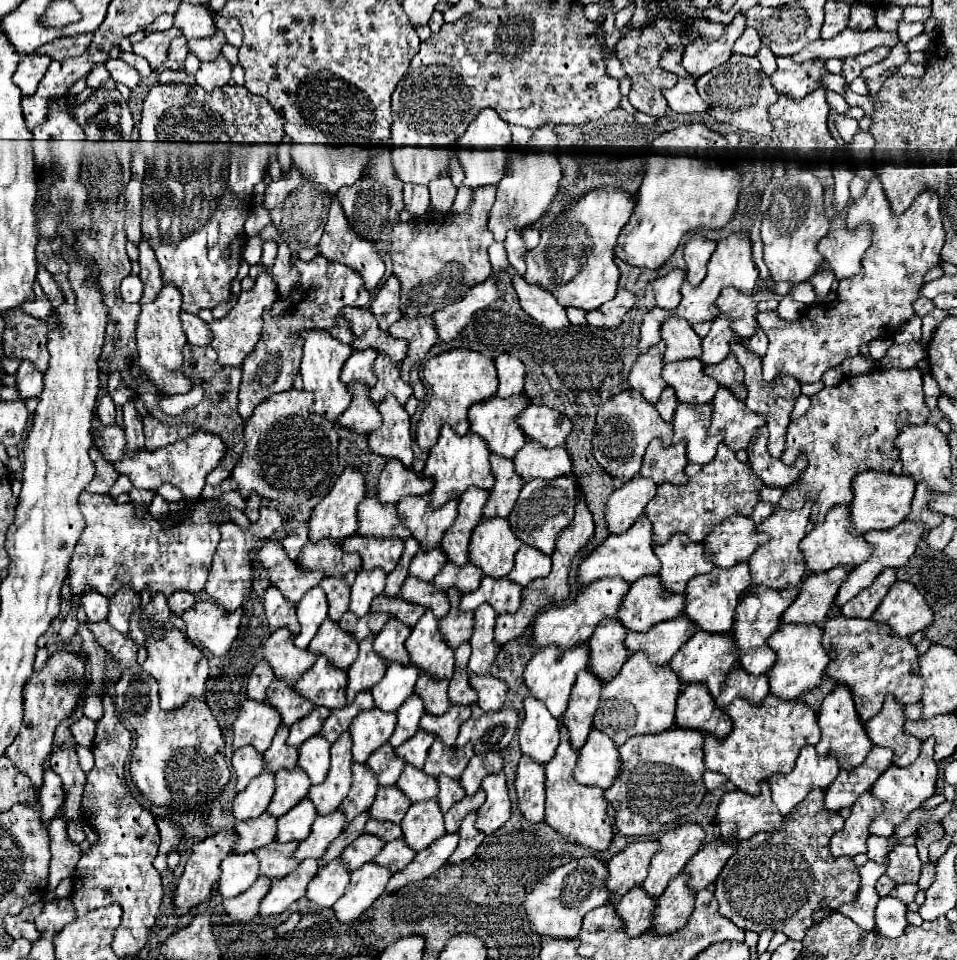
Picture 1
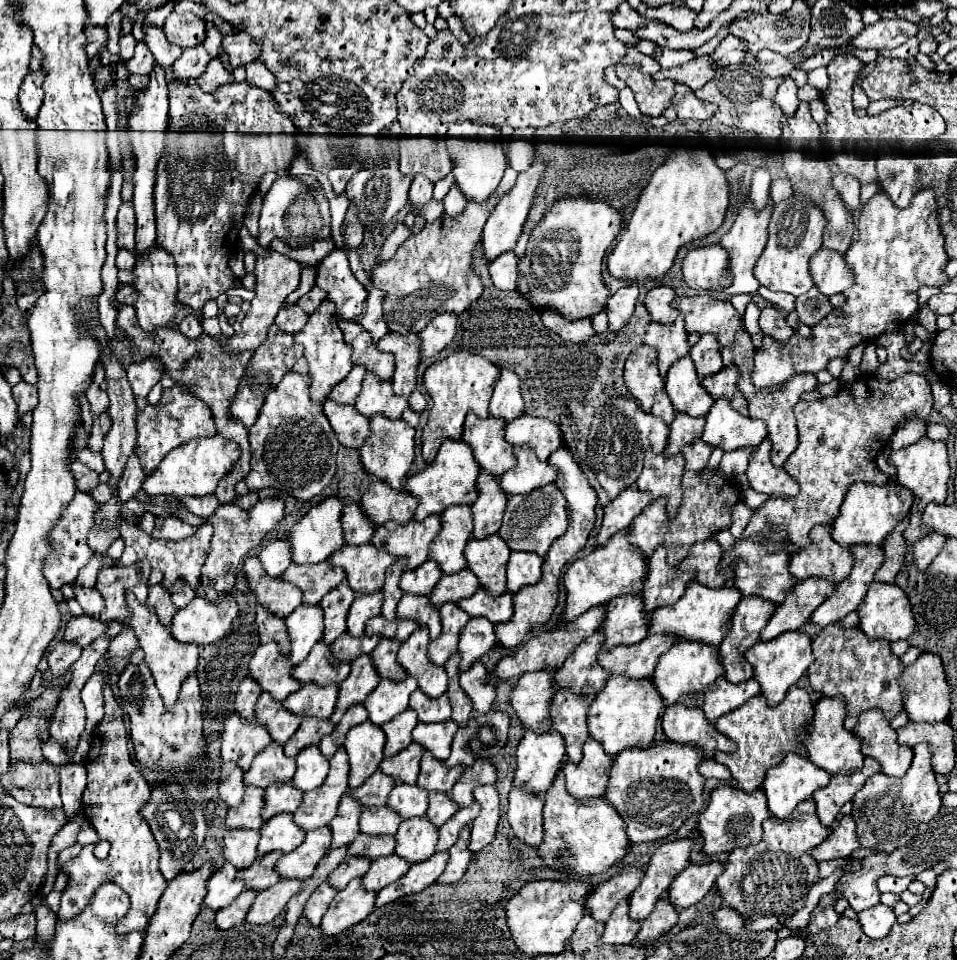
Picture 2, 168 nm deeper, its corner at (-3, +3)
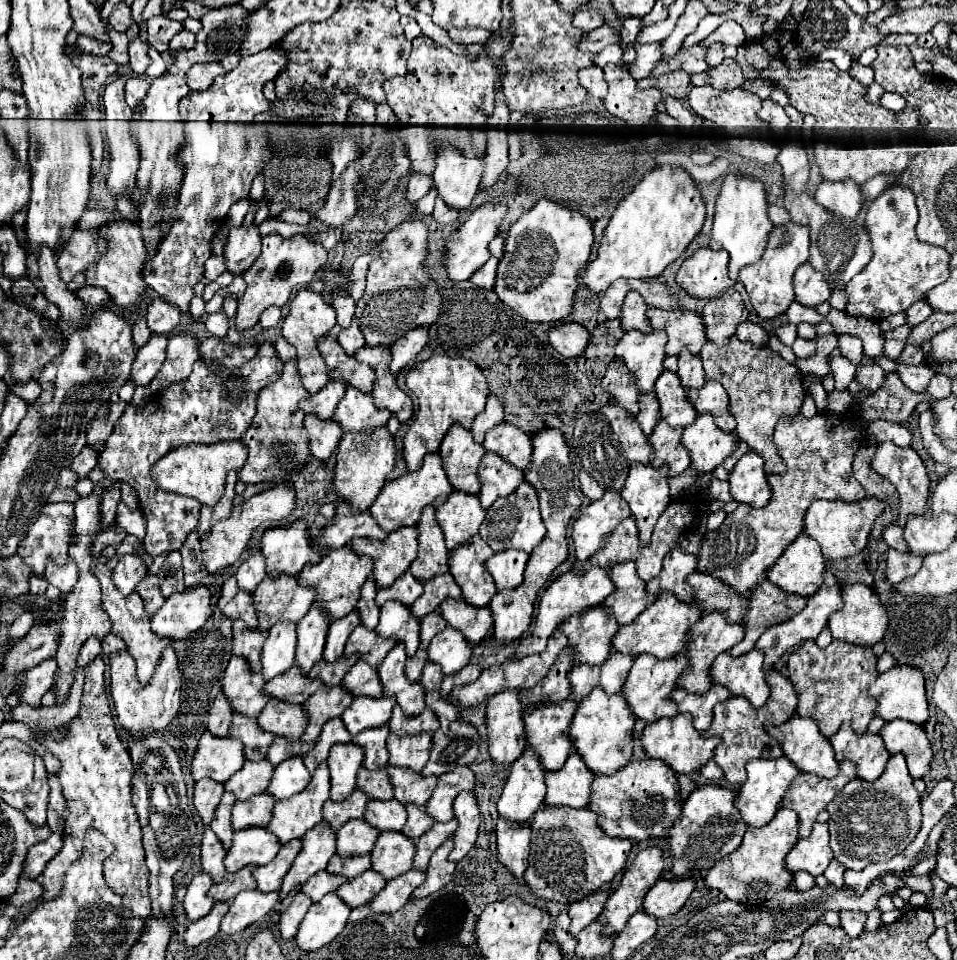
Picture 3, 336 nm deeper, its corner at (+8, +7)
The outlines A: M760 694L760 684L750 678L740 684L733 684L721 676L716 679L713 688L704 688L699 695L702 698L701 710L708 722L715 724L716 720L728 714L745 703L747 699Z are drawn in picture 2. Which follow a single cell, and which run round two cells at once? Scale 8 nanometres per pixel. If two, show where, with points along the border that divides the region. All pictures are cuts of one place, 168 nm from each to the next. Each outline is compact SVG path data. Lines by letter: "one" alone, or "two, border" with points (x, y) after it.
A: one

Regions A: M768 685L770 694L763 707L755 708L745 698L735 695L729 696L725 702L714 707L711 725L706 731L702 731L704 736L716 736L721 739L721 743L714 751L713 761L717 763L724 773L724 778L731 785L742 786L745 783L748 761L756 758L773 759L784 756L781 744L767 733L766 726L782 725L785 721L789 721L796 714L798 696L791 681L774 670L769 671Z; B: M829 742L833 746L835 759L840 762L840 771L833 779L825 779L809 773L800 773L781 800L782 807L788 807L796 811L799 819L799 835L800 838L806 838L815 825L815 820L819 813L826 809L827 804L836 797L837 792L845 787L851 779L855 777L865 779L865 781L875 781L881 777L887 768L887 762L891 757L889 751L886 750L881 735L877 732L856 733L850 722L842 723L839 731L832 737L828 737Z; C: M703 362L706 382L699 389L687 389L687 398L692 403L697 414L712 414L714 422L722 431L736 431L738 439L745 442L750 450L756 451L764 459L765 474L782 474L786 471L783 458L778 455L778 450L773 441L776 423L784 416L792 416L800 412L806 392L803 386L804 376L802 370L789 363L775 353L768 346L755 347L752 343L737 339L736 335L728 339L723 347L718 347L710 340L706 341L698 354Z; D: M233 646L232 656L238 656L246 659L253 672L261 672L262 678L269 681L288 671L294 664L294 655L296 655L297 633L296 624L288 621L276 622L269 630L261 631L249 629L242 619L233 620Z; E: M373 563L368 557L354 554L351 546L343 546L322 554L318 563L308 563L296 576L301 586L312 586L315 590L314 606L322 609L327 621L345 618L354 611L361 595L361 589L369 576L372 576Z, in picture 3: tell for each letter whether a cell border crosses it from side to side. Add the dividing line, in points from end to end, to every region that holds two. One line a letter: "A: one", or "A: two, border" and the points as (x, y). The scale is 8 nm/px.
A: one
B: two, border (840, 762), (848, 759), (855, 767), (857, 776)
C: two, border (706, 380), (717, 381), (724, 389), (728, 396), (728, 408), (735, 421), (735, 430)
D: two, border (269, 630), (261, 647), (261, 671)
E: one

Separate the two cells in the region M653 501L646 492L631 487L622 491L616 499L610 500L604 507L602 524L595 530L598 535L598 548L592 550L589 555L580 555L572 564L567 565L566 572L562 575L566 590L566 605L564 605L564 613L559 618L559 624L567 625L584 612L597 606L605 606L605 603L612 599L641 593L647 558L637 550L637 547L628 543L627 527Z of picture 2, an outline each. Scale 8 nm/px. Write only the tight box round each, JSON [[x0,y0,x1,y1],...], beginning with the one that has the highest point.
[[595,487,653,547],[559,530,647,625]]

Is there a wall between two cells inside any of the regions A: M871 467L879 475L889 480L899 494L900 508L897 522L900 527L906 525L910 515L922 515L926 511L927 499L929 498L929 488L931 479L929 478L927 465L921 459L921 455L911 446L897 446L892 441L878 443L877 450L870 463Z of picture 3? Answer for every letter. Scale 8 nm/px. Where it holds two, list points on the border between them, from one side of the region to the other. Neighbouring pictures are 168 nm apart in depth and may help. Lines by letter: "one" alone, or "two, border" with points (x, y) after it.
A: one

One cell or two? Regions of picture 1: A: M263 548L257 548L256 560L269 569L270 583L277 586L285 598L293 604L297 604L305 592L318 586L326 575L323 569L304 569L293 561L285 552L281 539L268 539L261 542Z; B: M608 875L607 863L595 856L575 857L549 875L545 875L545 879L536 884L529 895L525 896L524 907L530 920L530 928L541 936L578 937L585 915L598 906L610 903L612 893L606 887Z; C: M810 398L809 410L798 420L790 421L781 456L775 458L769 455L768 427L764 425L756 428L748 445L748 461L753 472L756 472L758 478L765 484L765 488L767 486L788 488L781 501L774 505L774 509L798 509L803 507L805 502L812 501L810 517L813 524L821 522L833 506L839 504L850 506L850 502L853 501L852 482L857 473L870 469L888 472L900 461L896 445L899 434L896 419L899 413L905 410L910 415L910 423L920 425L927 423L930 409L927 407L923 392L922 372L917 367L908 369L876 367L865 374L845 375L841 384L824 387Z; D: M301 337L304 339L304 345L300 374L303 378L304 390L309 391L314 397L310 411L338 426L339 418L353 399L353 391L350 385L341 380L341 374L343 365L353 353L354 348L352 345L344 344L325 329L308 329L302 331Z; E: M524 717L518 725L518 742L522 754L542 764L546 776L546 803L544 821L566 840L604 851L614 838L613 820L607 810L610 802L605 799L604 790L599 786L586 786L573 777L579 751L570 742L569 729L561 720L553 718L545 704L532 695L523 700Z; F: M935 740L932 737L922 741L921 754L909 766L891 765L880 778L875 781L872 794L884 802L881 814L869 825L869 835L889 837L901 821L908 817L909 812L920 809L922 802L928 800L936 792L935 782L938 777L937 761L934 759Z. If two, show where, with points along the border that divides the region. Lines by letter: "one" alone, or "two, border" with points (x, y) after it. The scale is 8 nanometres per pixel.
A: one
B: one
C: two, border (780, 456), (788, 464), (800, 452), (806, 456), (805, 469), (798, 480), (787, 487)
D: one
E: two, border (560, 721), (557, 725), (559, 734), (558, 745), (552, 756), (543, 765)
F: one

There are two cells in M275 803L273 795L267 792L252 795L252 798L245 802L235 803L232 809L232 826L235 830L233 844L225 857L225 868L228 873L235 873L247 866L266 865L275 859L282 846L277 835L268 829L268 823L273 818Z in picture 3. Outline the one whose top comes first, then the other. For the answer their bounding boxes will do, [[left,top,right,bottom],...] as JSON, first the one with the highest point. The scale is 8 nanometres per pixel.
[[232,792,275,831],[225,826,281,873]]

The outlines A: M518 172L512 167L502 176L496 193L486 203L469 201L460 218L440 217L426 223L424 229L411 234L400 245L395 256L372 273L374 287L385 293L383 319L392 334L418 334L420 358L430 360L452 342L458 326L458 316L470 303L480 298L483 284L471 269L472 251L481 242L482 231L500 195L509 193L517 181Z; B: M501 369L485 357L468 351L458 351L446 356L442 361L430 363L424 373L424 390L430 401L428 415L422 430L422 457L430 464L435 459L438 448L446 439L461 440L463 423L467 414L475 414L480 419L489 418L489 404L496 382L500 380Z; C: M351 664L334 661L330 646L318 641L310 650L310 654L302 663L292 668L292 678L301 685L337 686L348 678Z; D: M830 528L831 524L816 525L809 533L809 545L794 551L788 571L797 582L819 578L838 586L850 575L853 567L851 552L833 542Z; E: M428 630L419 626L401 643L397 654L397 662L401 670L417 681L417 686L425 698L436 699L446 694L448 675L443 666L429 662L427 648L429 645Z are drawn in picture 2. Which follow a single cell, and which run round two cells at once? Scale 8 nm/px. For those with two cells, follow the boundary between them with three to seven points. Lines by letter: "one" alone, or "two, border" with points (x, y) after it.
A: two, border (457, 316), (448, 312), (438, 314), (419, 334)
B: one
C: one
D: one
E: one

